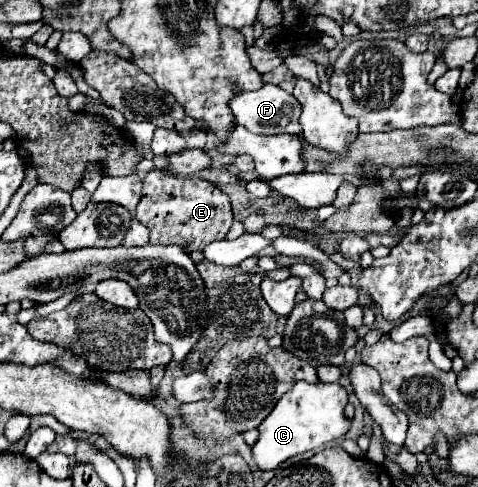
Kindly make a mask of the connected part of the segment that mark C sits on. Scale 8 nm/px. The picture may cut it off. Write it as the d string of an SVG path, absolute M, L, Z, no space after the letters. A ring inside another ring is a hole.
M297 382L283 398L277 402L273 412L261 422L259 438L253 446L253 458L261 470L275 470L285 460L331 444L347 434L351 420L343 416L347 404L347 392L339 384L307 384Z

